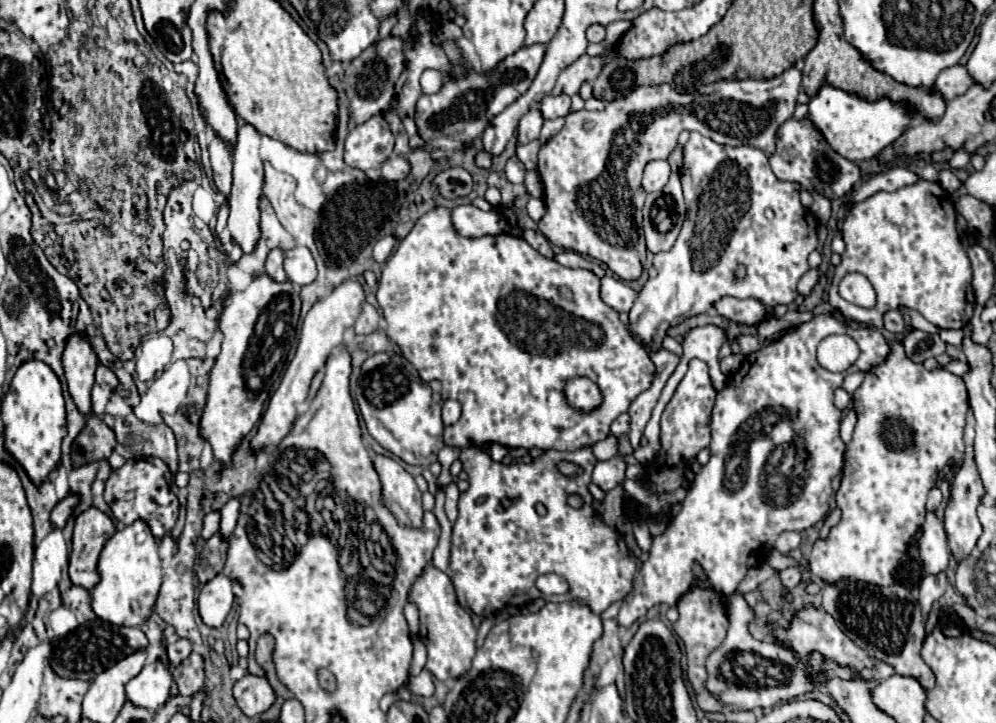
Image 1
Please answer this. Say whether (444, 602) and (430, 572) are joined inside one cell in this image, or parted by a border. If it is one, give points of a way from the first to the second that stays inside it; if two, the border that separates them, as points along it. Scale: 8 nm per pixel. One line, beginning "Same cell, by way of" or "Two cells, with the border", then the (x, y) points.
Same cell, by way of (434, 587)

